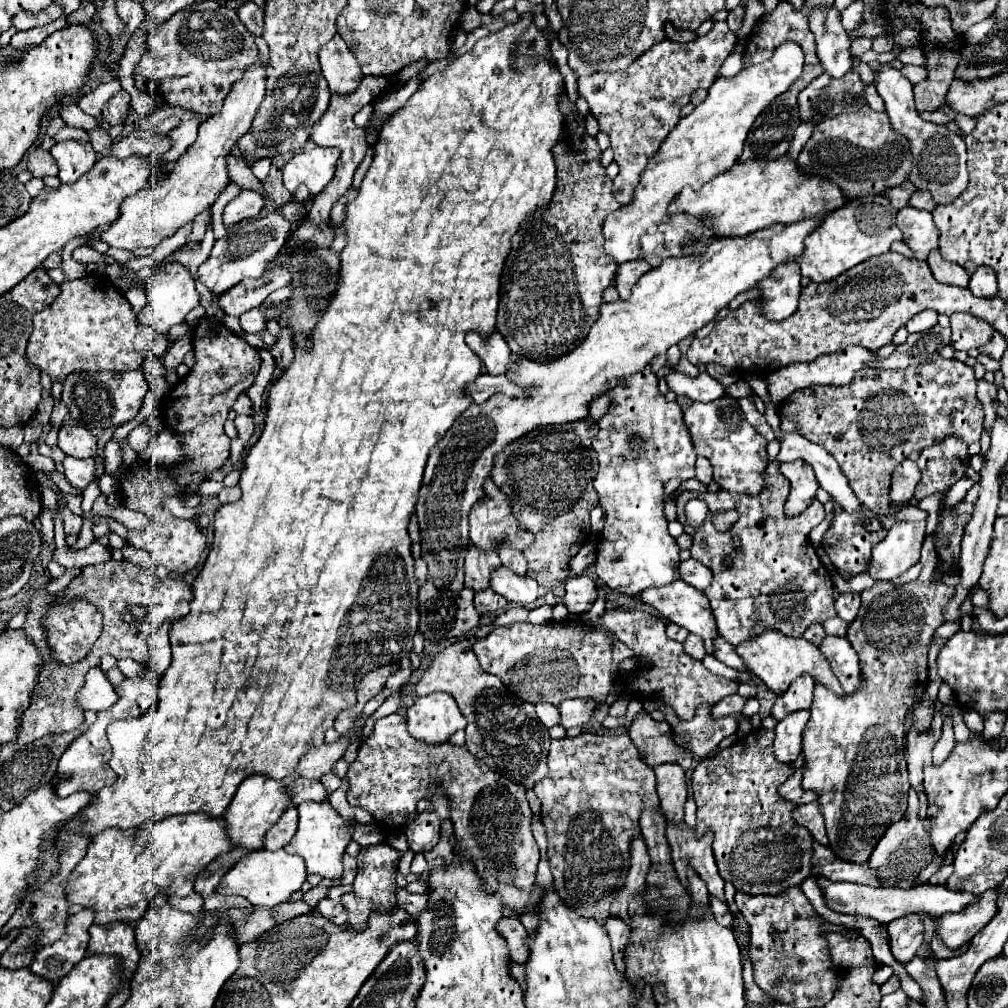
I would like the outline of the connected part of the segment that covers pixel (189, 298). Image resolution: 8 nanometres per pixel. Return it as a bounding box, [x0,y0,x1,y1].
[138,261,200,333]

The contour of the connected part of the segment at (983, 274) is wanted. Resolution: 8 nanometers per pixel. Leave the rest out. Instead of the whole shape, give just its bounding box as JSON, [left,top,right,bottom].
[970,267,998,297]

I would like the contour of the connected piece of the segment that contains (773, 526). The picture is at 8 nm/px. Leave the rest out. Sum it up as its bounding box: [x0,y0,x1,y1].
[684,461,836,645]

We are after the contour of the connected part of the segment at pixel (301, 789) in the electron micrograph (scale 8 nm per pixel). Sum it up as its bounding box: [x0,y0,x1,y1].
[291,777,327,806]

